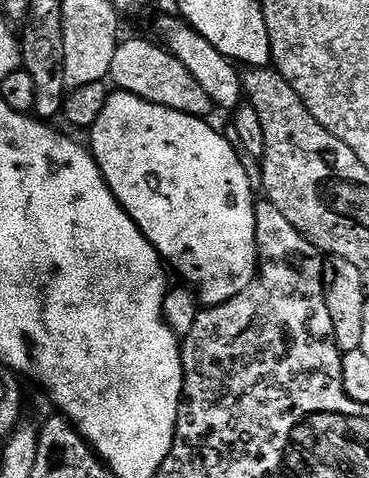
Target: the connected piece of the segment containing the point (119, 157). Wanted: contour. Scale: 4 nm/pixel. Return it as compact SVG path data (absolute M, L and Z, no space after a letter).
M116 90L109 95L106 106L102 106L102 114L98 114L98 122L94 122L94 126L90 130L92 157L95 158L97 166L100 167L100 173L104 175L104 181L110 186L114 198L123 206L126 214L130 214L130 218L136 223L138 230L142 230L146 239L156 247L160 259L171 271L173 268L184 279L181 281L192 289L198 297L199 303L204 306L221 304L234 298L234 294L238 294L242 290L246 290L246 286L250 286L250 282L256 277L258 271L258 253L256 250L256 206L258 200L257 197L252 197L252 180L248 177L247 170L244 169L243 162L245 163L245 161L242 159L237 145L229 137L228 141L218 129L211 128L207 124L208 122L207 119L199 116L182 114L178 110L170 110L166 106L146 102L129 92Z

